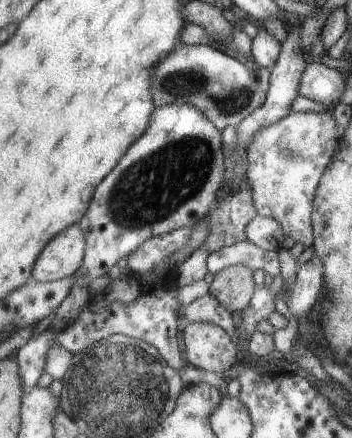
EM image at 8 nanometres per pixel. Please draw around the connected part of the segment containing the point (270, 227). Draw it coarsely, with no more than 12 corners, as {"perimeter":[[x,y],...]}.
{"perimeter":[[258,215],[247,238],[267,251],[284,246],[287,234],[272,217]]}

